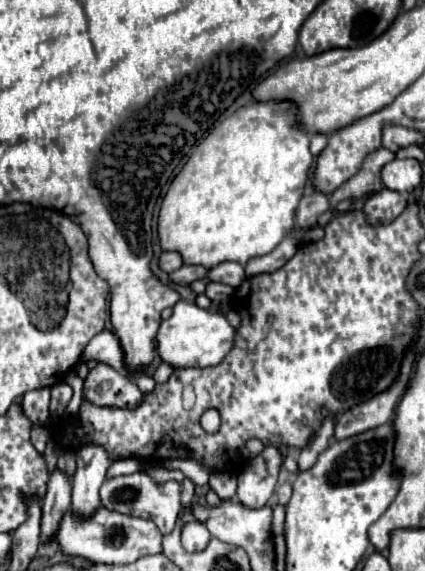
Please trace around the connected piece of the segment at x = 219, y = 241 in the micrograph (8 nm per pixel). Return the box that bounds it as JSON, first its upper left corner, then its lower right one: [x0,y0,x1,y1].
[158,103,312,269]

